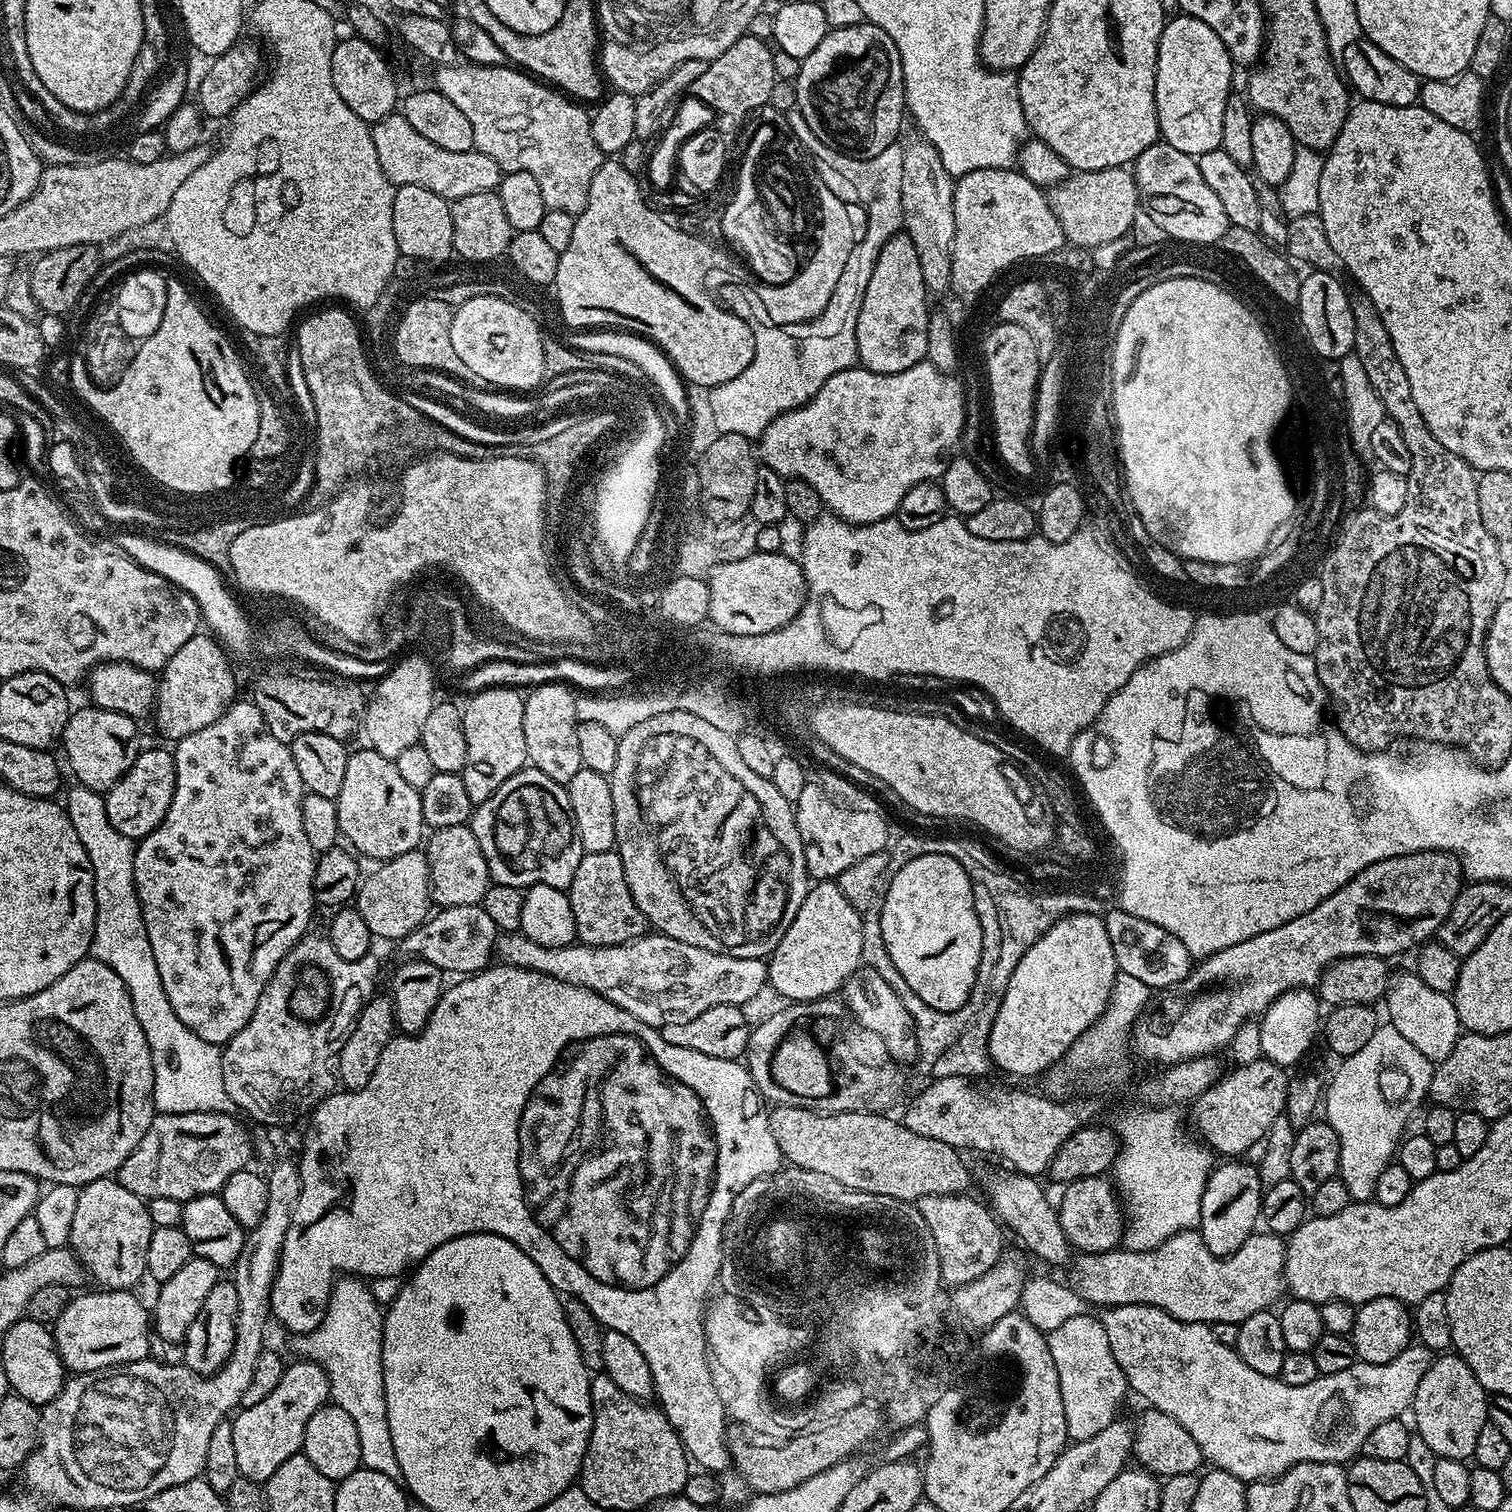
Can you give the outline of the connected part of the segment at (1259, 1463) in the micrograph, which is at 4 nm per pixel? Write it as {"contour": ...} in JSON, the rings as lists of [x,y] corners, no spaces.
{"contour":[[[1127,1304],[1126,1306],[1105,1308],[1101,1311],[1100,1319],[1103,1322],[1103,1330],[1106,1331],[1106,1336],[1109,1339],[1111,1353],[1114,1354],[1118,1366],[1122,1367],[1129,1389],[1134,1394],[1136,1392],[1142,1396],[1150,1403],[1147,1405],[1150,1405],[1155,1411],[1166,1413],[1183,1426],[1183,1429],[1194,1438],[1194,1442],[1197,1442],[1200,1452],[1209,1465],[1234,1474],[1246,1484],[1275,1479],[1284,1472],[1288,1472],[1294,1465],[1300,1465],[1302,1462],[1330,1462],[1331,1464],[1343,1465],[1354,1460],[1361,1453],[1366,1438],[1370,1436],[1373,1430],[1382,1425],[1383,1422],[1399,1419],[1409,1411],[1412,1400],[1416,1396],[1416,1386],[1434,1359],[1434,1354],[1428,1347],[1414,1342],[1409,1344],[1401,1354],[1398,1354],[1397,1358],[1392,1358],[1390,1362],[1366,1363],[1357,1361],[1354,1366],[1342,1370],[1341,1373],[1319,1375],[1313,1382],[1308,1382],[1303,1386],[1289,1386],[1283,1383],[1279,1377],[1258,1374],[1258,1370],[1253,1370],[1247,1366],[1242,1362],[1241,1356],[1235,1349],[1214,1338],[1212,1327],[1209,1324],[1182,1322],[1180,1319],[1166,1314],[1164,1310],[1152,1307],[1149,1304]]]}

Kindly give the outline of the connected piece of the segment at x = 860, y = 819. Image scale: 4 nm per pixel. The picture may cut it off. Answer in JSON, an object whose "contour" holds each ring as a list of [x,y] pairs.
{"contour":[[[816,782],[802,786],[802,795],[794,801],[796,825],[802,838],[808,875],[813,881],[836,880],[846,866],[854,866],[858,858],[885,851],[890,844],[888,824],[868,808],[843,808],[835,804]]]}

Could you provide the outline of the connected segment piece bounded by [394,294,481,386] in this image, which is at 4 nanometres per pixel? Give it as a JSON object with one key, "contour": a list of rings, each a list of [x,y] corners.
{"contour":[[[428,294],[425,300],[416,300],[399,313],[399,319],[394,327],[396,336],[396,356],[408,368],[416,370],[432,369],[444,373],[445,376],[455,378],[465,385],[476,386],[481,383],[478,374],[458,358],[454,345],[450,342],[450,322],[453,308],[446,302],[438,302],[435,295]]]}

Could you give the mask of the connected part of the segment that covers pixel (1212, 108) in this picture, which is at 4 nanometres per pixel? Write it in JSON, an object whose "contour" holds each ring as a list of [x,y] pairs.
{"contour":[[[1177,14],[1167,21],[1158,42],[1154,102],[1163,143],[1197,157],[1222,142],[1222,114],[1232,92],[1234,63],[1221,38],[1198,18]]]}

